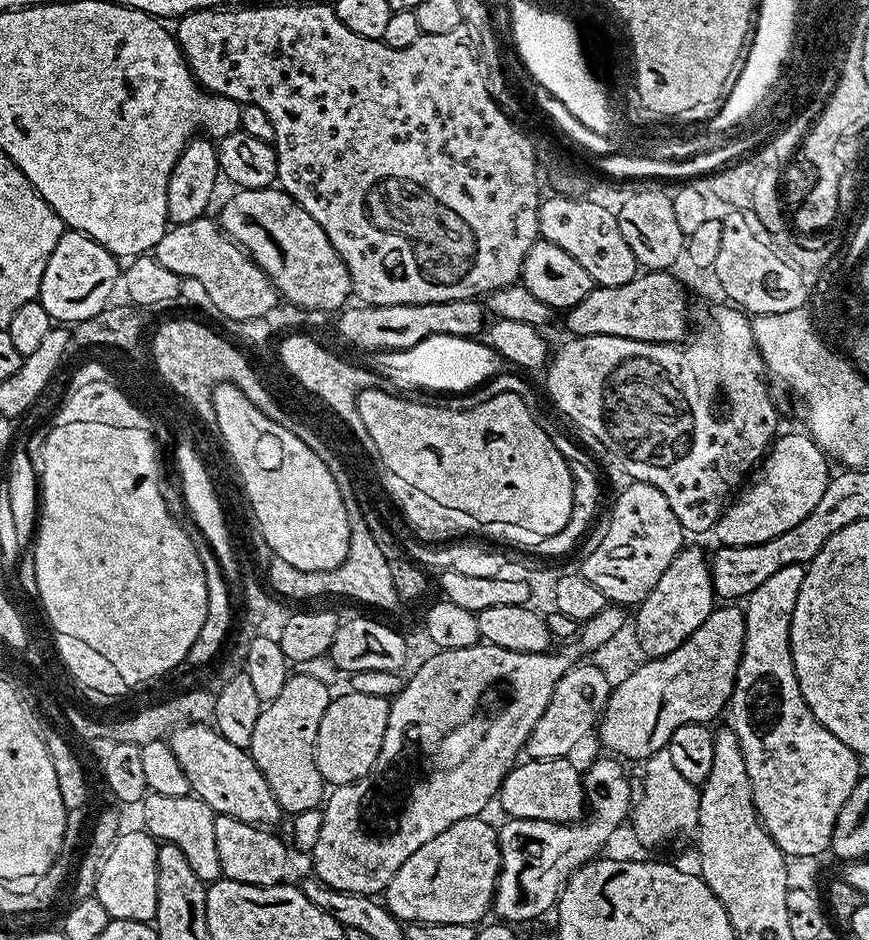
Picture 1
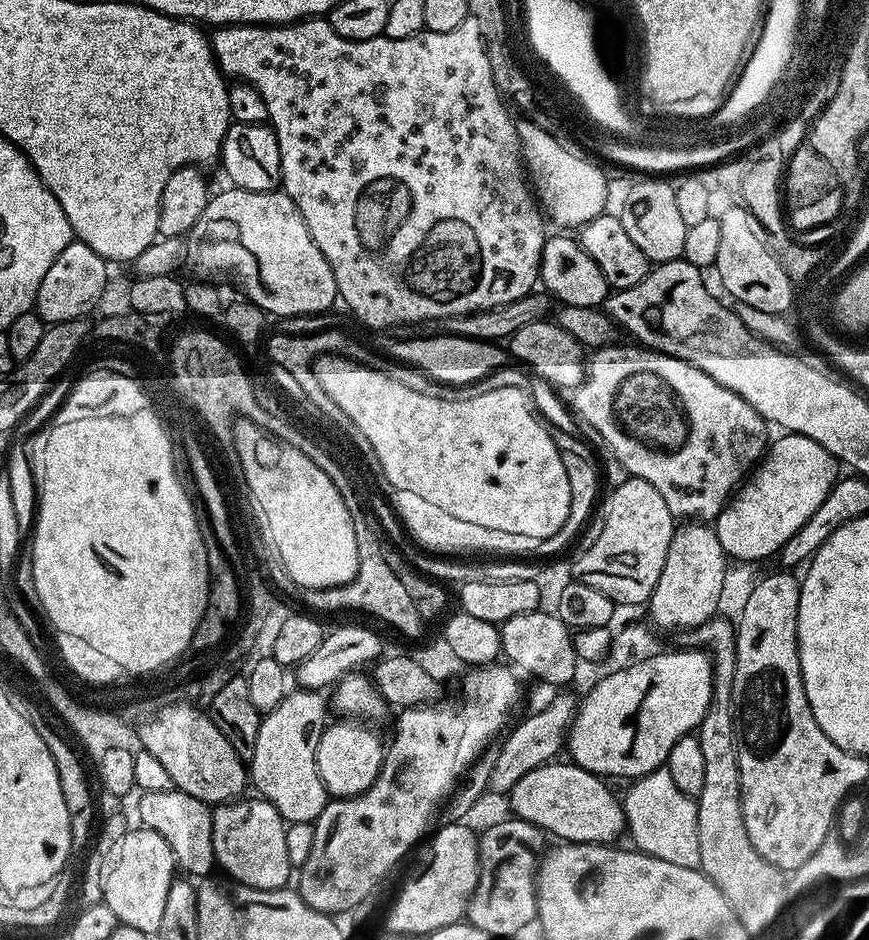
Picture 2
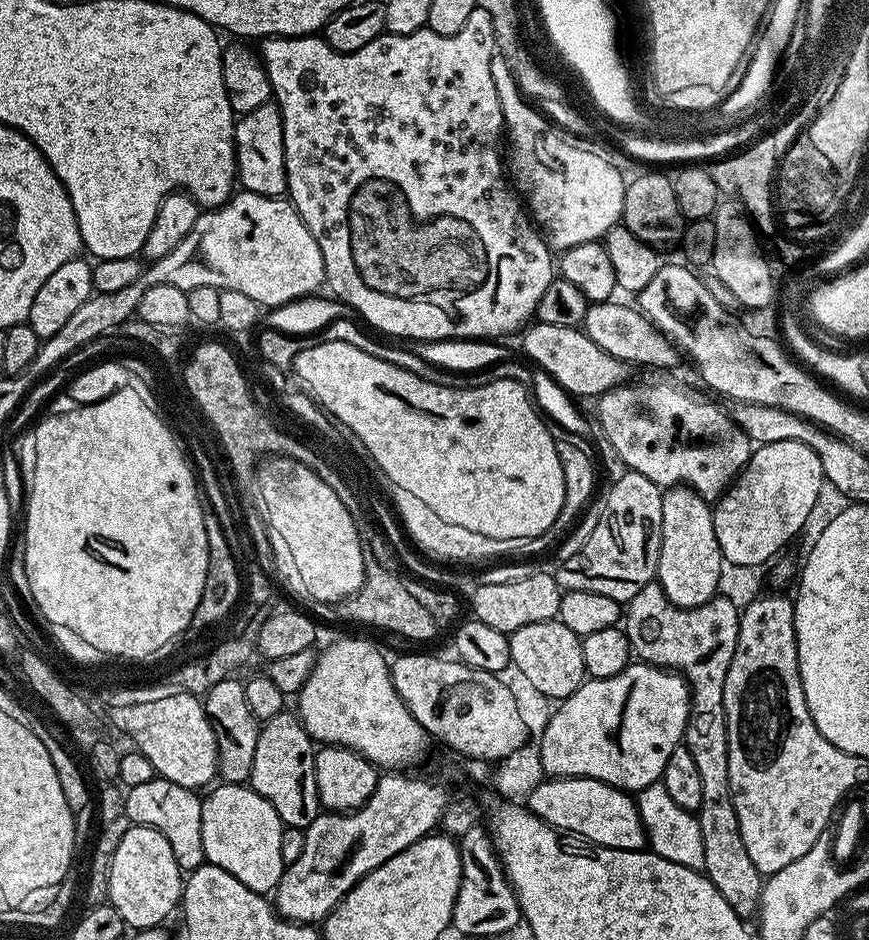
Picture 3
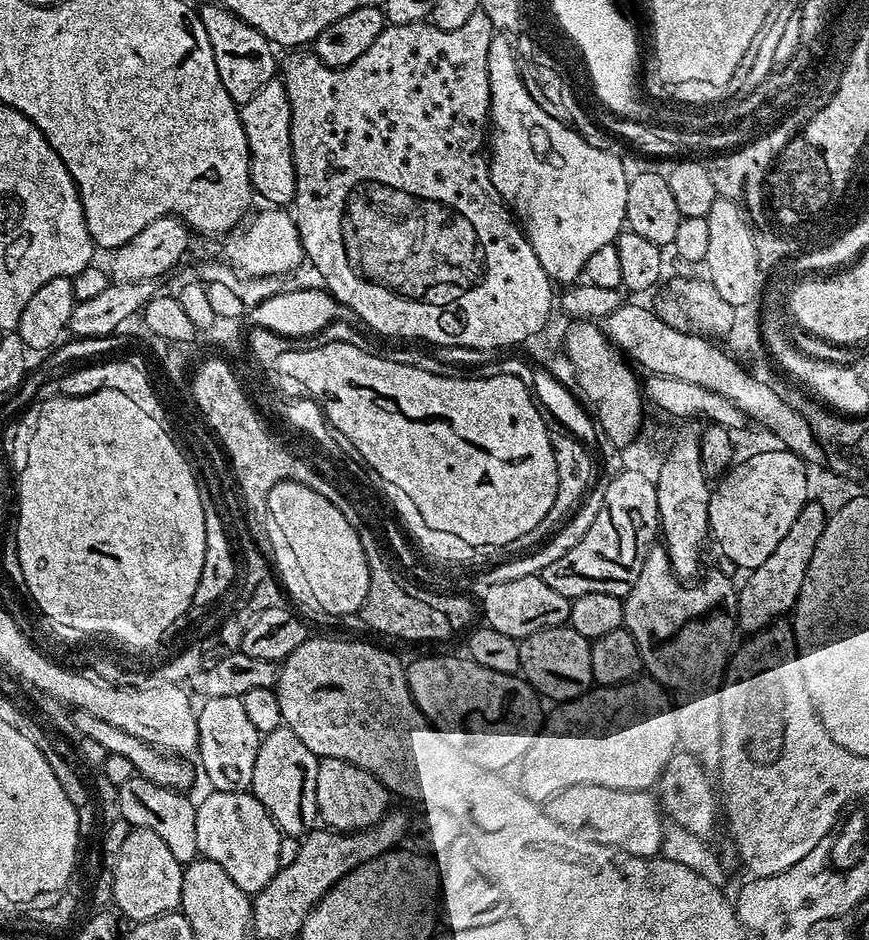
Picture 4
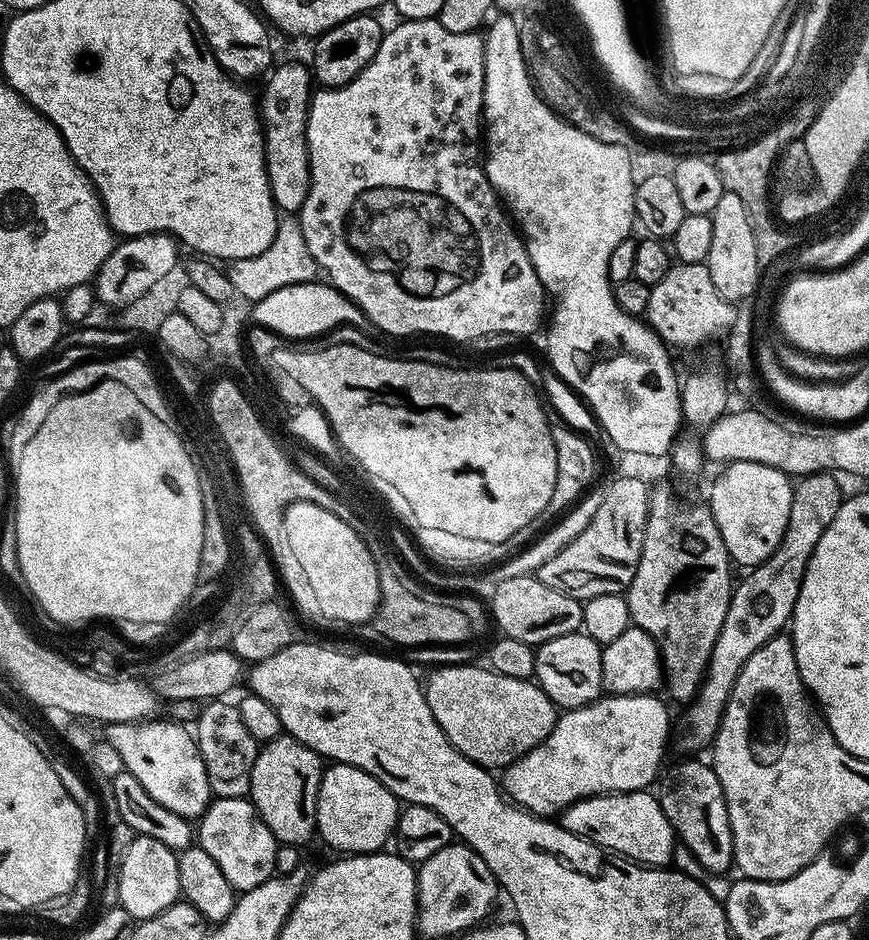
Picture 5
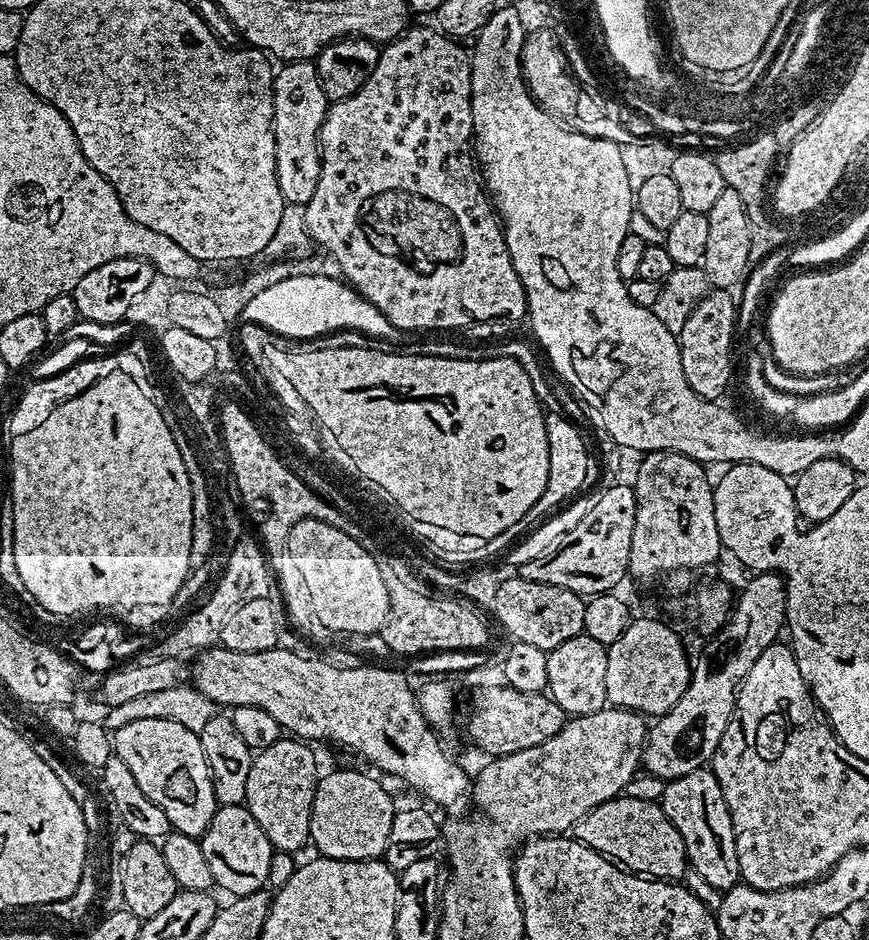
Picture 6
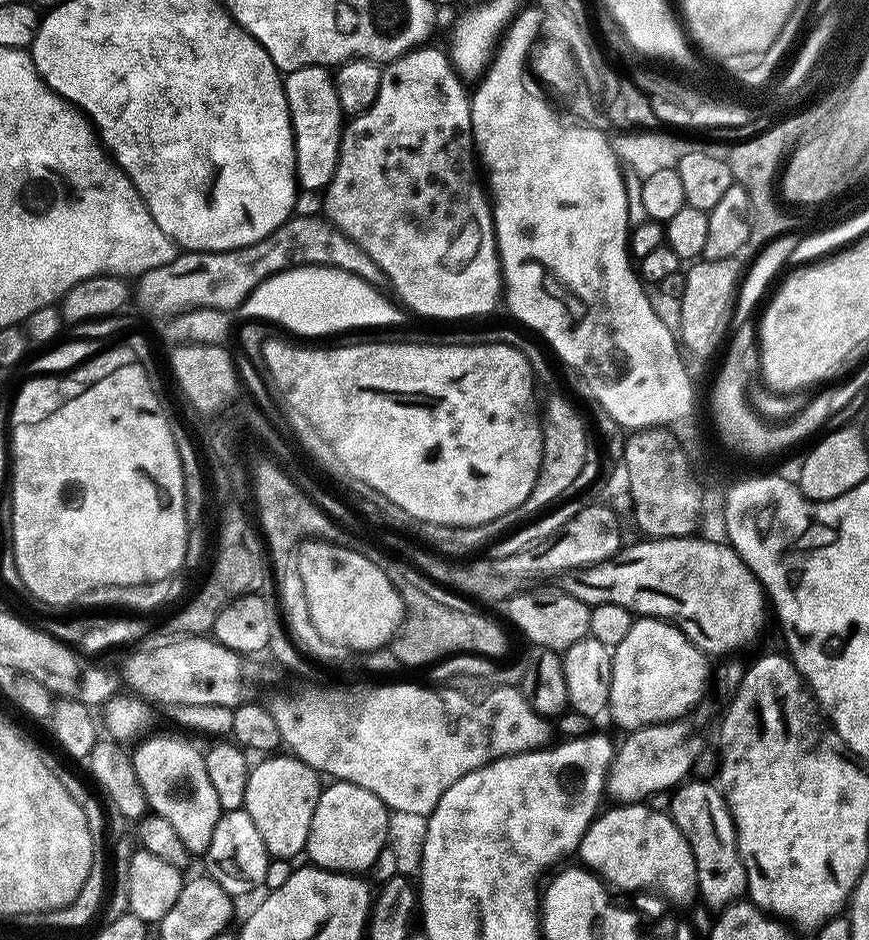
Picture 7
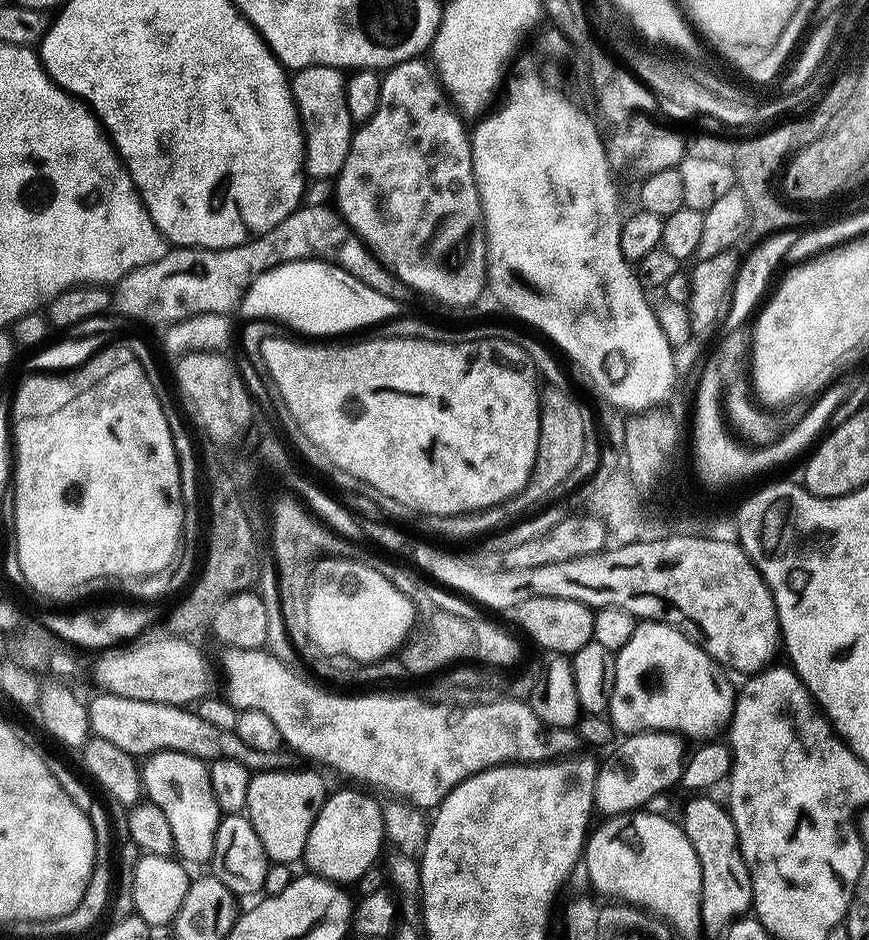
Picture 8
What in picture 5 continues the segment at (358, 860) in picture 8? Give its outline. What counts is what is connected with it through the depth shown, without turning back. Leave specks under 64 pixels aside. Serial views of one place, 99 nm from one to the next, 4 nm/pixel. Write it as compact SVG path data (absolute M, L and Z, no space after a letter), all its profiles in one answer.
M329 763L320 777L316 799L316 831L340 854L379 852L393 839L402 811L401 801L378 778L349 764Z

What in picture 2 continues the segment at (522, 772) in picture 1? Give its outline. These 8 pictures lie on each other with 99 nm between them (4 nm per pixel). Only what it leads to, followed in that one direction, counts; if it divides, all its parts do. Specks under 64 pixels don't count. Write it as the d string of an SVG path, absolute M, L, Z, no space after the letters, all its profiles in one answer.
M559 766L529 771L517 780L510 793L512 808L524 820L537 824L562 840L587 840L593 844L623 845L629 839L626 812L611 783L581 768Z

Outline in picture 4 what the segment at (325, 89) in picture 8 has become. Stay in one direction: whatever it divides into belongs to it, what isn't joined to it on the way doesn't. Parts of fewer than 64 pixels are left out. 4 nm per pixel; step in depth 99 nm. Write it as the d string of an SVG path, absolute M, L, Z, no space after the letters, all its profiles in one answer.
M274 78L250 98L250 102L239 105L242 130L246 130L246 142L248 143L248 157L250 158L250 178L252 179L252 191L257 197L264 199L268 206L288 206L296 198L296 171L294 170L294 158L292 157L292 143L290 142L290 94L286 94L286 86L283 79Z

